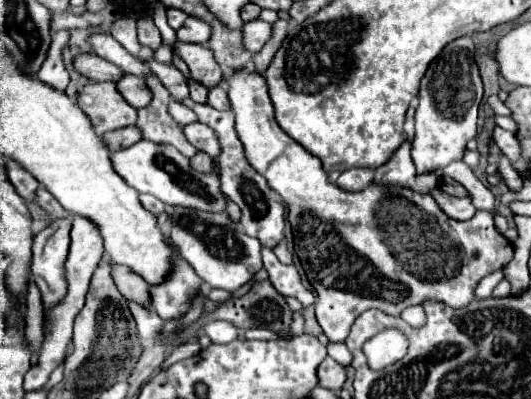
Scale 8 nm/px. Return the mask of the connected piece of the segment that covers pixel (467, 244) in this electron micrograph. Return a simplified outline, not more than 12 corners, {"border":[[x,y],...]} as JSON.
{"border":[[223,77],[247,161],[283,197],[329,341],[367,309],[475,301],[513,259],[489,211],[343,191]]}

